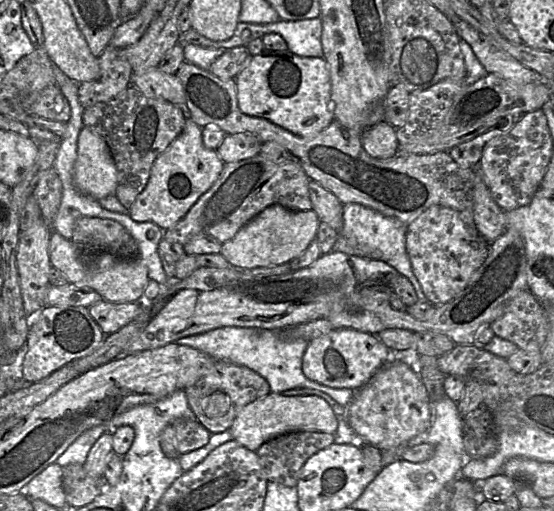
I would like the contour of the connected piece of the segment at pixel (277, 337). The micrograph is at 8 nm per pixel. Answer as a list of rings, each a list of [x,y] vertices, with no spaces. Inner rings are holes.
[[[222,327],[180,338],[175,343],[204,352],[217,361],[228,361],[254,370],[267,380],[271,392],[282,393],[295,388],[317,389],[327,393],[340,405],[347,406],[354,397],[355,390],[350,388],[332,388],[307,378],[302,370],[302,360],[309,342],[303,338],[289,339],[286,333],[287,330]]]

